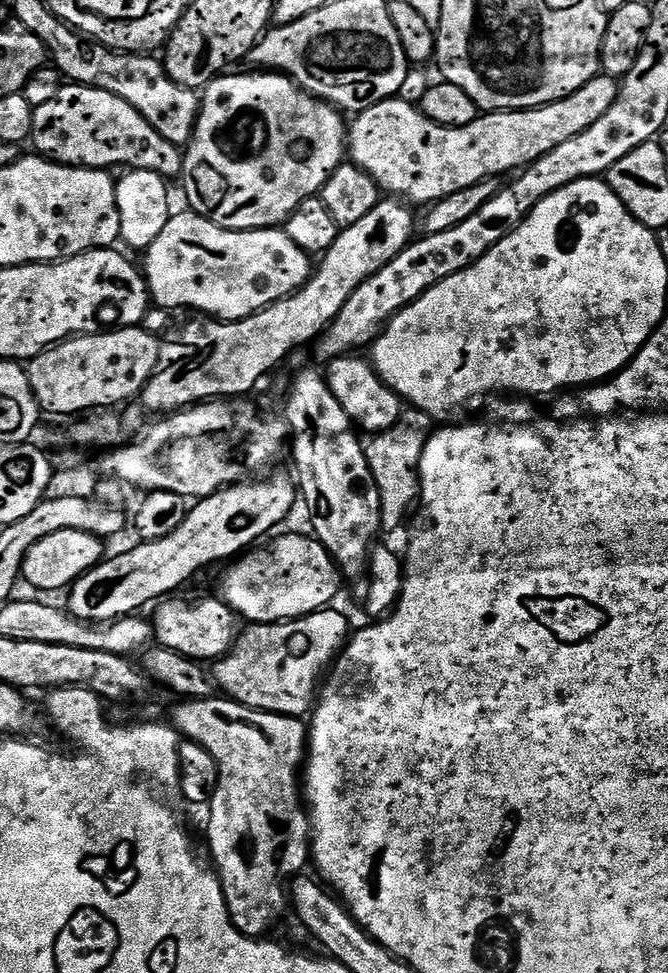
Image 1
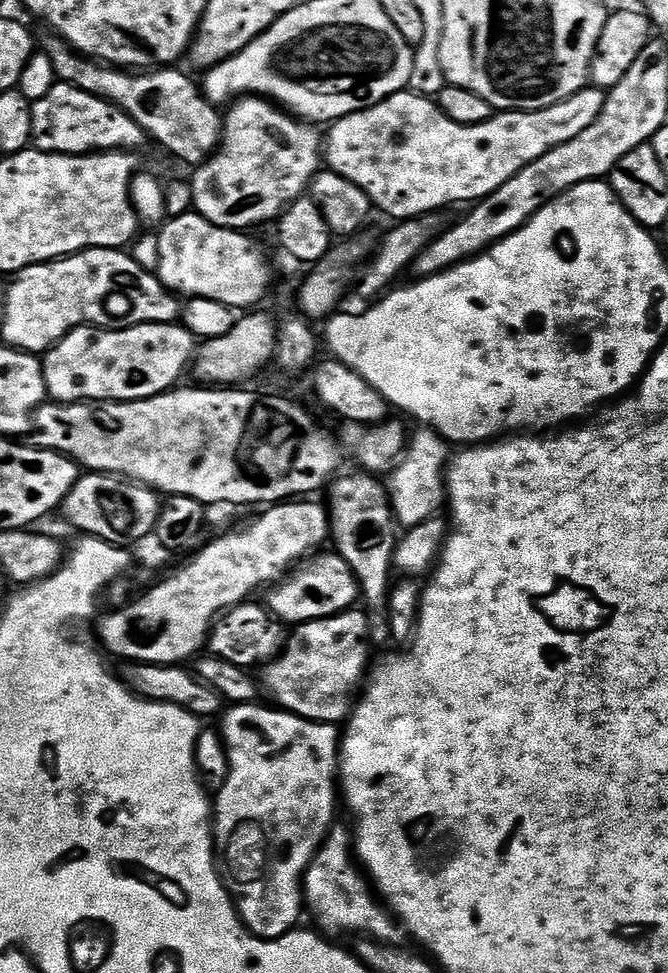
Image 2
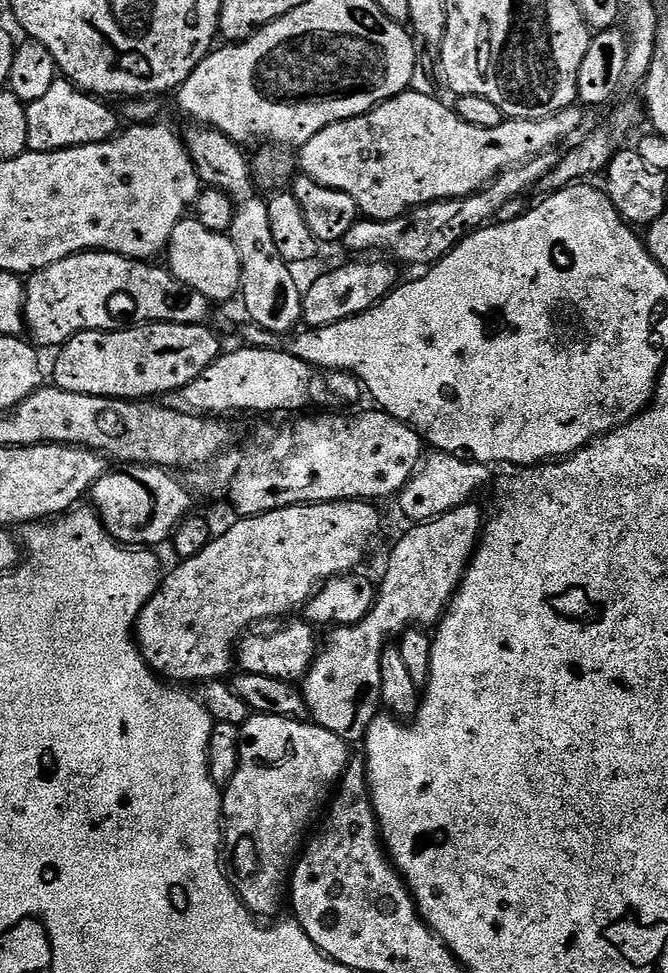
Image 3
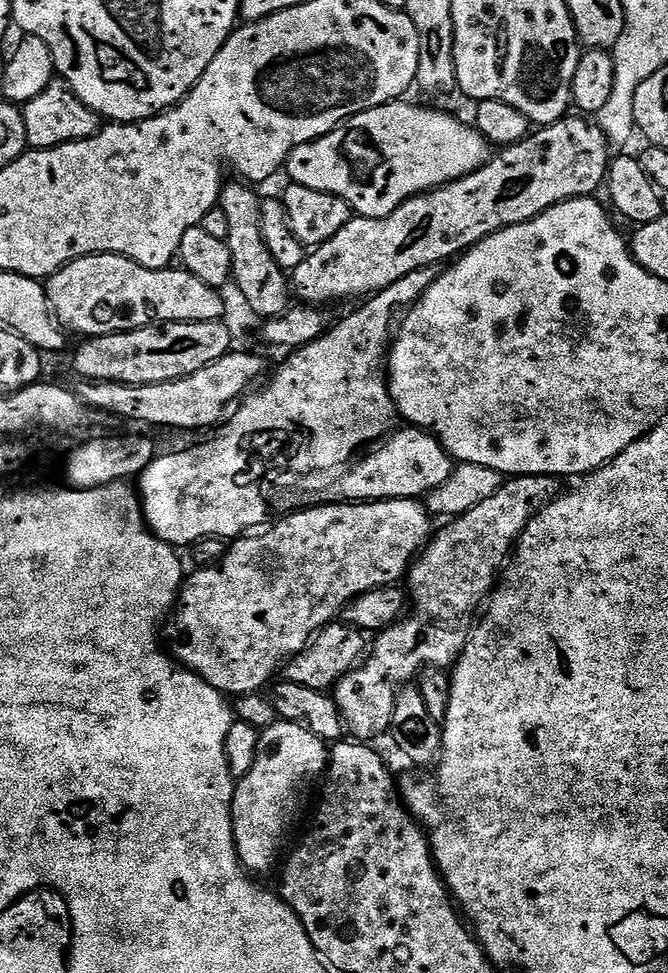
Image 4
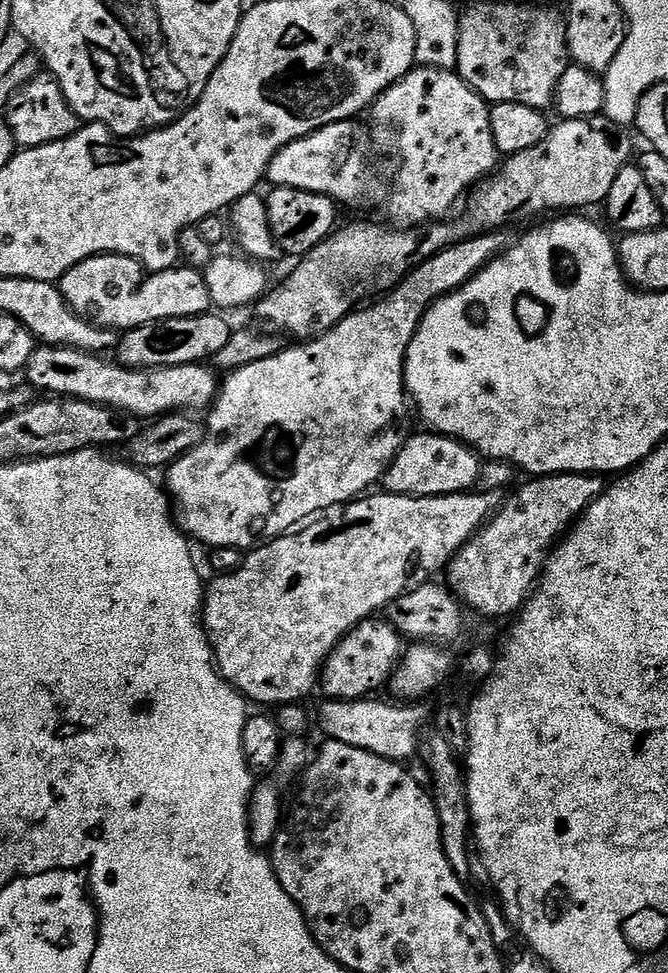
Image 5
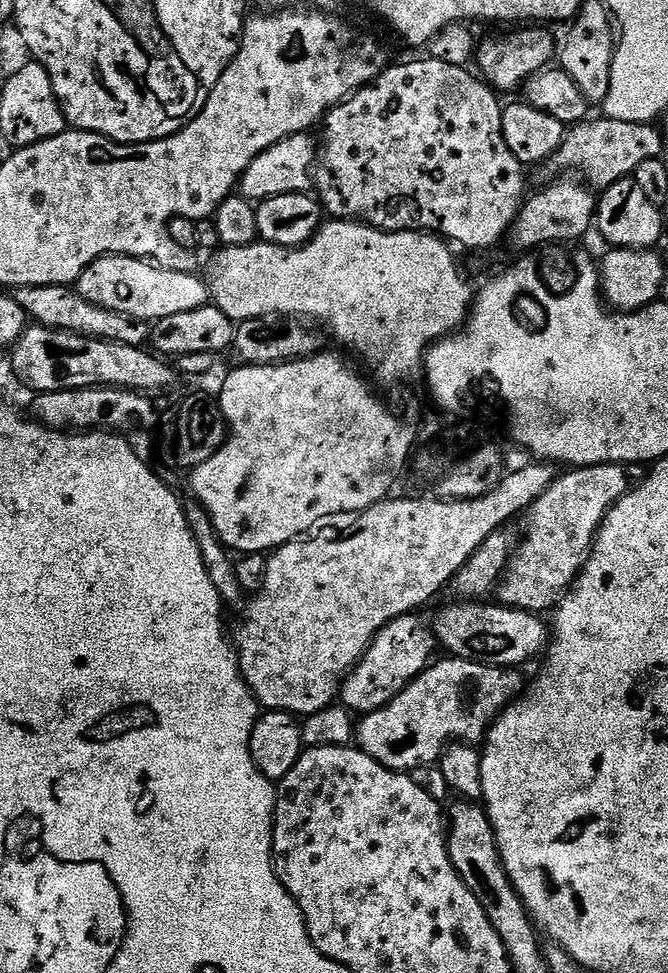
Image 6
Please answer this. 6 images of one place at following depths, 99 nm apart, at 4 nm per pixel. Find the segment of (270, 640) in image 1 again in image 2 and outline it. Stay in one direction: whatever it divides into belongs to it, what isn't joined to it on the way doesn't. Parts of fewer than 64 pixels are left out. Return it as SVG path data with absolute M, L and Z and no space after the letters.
M356 611L339 612L337 616L311 620L305 624L297 624L291 629L280 655L275 660L271 660L263 669L264 680L262 676L263 691L265 688L277 700L275 703L283 711L292 712L304 720L311 720L314 724L334 724L337 726L343 725L351 716L354 697L370 668L367 618L363 611Z

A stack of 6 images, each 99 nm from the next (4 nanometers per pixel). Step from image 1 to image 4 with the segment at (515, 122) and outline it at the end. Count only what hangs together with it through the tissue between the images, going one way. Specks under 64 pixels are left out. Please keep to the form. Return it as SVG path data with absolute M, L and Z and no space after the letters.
M407 99L393 100L349 120L343 120L334 130L316 140L298 146L288 155L286 173L293 184L310 186L326 194L342 198L357 216L366 218L386 218L402 206L412 196L421 192L431 192L455 180L477 172L490 158L490 141L471 123L463 124L455 120L448 112L439 112L436 108L423 108L420 104L407 104Z

